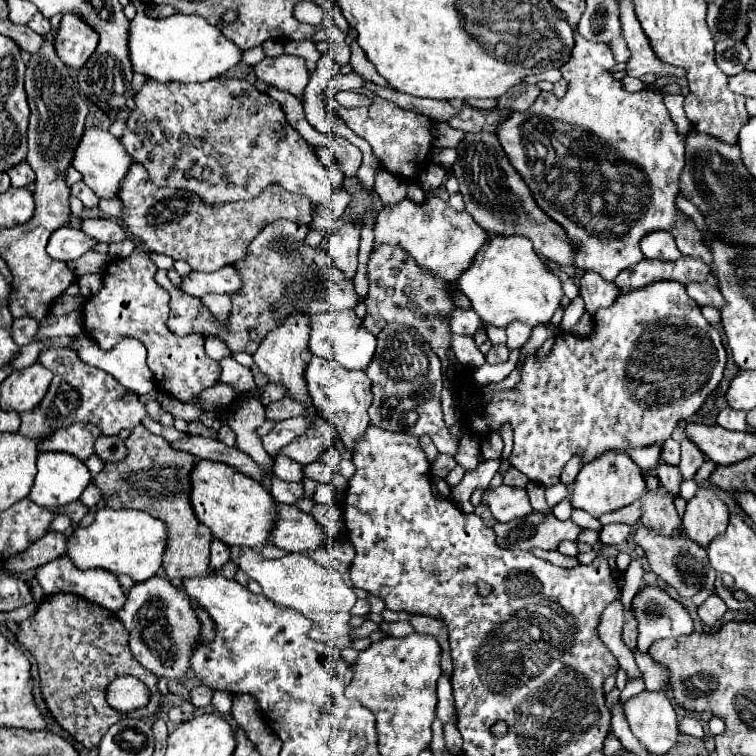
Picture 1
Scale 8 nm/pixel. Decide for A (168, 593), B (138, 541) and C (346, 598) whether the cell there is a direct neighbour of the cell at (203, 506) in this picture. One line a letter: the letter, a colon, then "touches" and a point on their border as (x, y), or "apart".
A: apart
B: apart
C: touches (245, 546)

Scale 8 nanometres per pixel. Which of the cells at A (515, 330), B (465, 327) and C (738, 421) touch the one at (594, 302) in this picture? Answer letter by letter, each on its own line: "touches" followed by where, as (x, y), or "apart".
A: apart
B: apart
C: apart

